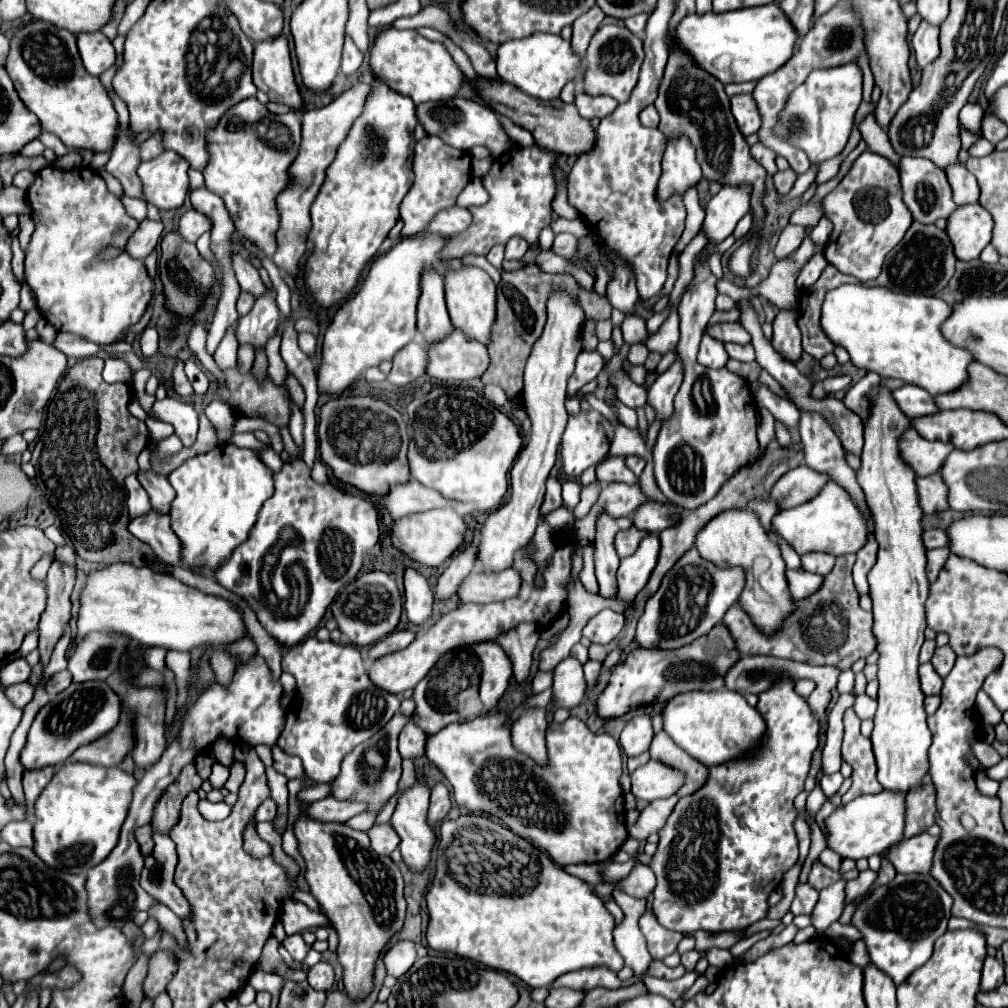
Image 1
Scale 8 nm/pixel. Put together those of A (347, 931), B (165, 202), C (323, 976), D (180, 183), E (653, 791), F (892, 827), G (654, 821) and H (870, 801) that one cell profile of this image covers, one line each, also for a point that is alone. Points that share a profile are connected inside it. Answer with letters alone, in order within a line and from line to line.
A
B D
C
E
F H
G

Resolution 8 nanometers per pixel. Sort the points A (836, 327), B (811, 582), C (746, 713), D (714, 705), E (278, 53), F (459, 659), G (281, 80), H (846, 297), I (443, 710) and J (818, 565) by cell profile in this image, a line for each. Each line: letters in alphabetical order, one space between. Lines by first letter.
A H
B
C D
E G
F I
J

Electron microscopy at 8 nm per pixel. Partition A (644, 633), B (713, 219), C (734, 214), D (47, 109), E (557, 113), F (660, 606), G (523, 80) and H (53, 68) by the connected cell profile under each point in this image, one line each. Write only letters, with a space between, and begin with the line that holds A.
A F
B C
D H
E
G

